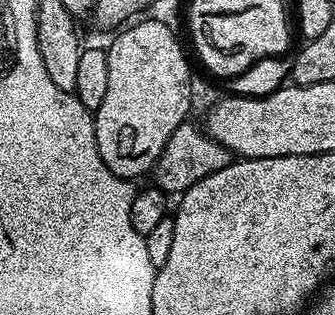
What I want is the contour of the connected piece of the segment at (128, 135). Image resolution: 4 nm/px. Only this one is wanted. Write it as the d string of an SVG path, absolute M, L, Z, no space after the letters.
M140 21L133 23L138 25L125 27L130 29L122 28L122 33L107 45L107 96L93 118L95 139L103 163L107 163L116 177L126 179L137 179L140 173L148 174L152 170L167 147L167 139L171 139L171 135L175 135L175 127L190 116L189 108L193 105L189 61L176 35L161 21Z

